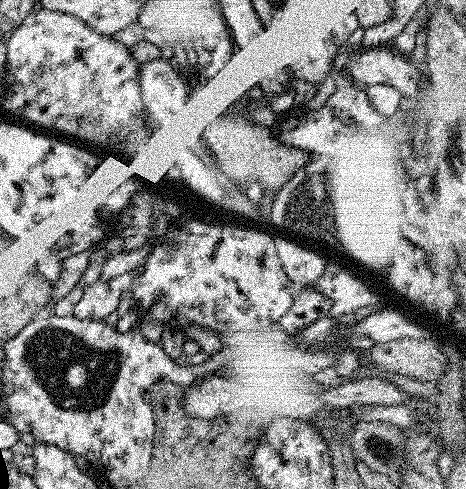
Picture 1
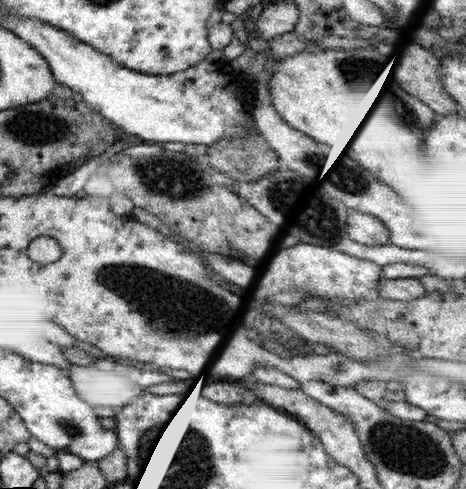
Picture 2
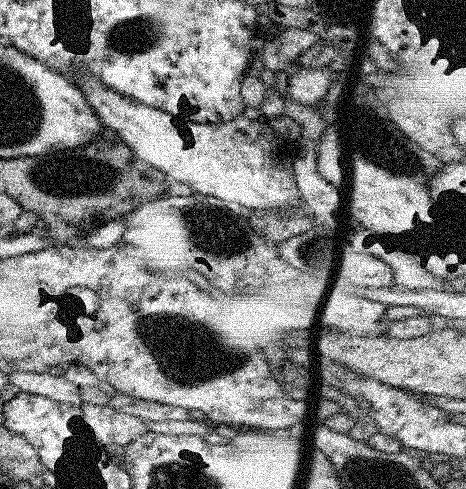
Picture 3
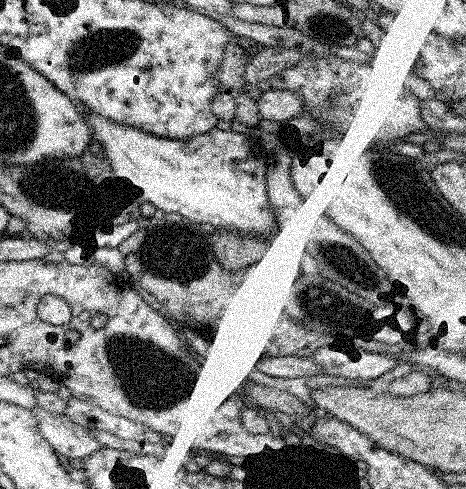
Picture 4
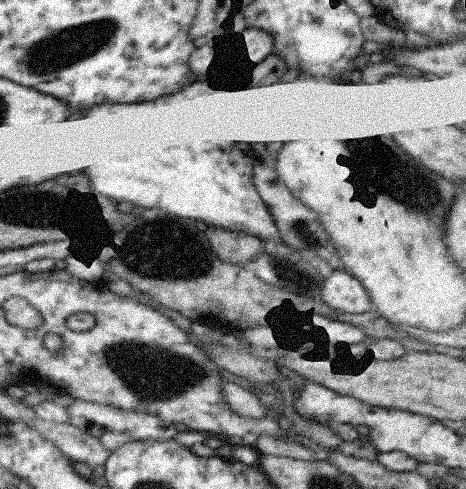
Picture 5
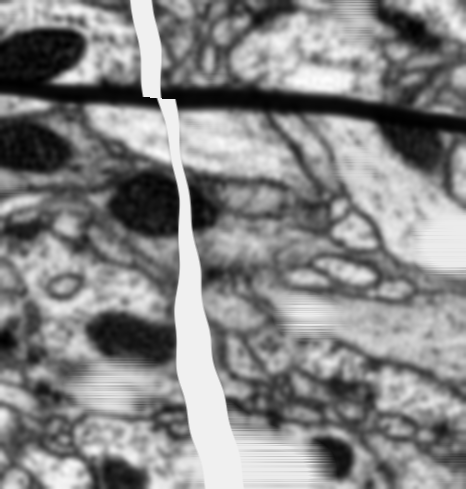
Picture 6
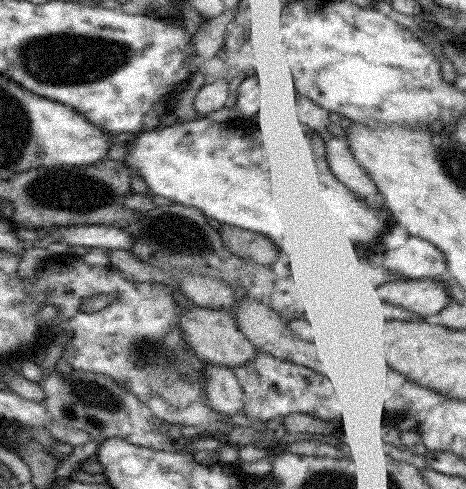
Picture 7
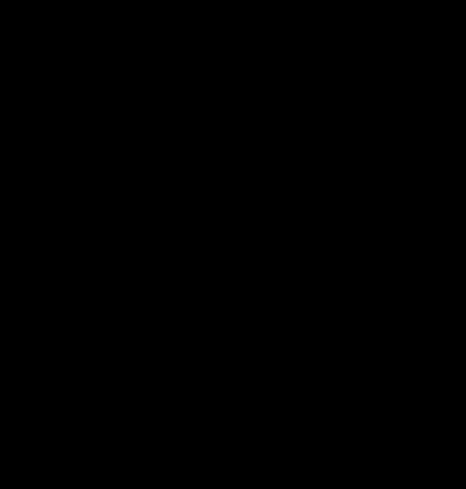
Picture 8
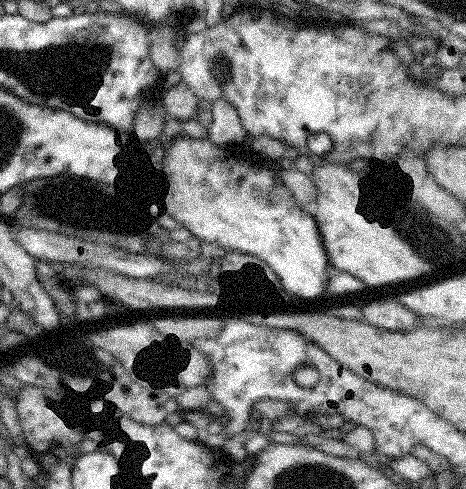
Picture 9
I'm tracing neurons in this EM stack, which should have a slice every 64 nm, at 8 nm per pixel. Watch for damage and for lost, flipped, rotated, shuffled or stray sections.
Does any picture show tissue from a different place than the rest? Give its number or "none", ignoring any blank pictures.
1

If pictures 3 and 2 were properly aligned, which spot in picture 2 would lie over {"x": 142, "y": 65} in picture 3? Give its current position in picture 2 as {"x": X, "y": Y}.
{"x": 108, "y": 23}

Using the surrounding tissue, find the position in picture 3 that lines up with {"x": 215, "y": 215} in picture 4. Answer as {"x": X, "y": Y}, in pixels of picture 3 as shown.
{"x": 253, "y": 204}

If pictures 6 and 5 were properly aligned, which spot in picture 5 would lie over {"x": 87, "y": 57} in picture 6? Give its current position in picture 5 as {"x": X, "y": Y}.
{"x": 116, "y": 40}

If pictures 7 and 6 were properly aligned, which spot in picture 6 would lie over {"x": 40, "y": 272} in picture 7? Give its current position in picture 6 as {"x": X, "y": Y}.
{"x": 10, "y": 251}

